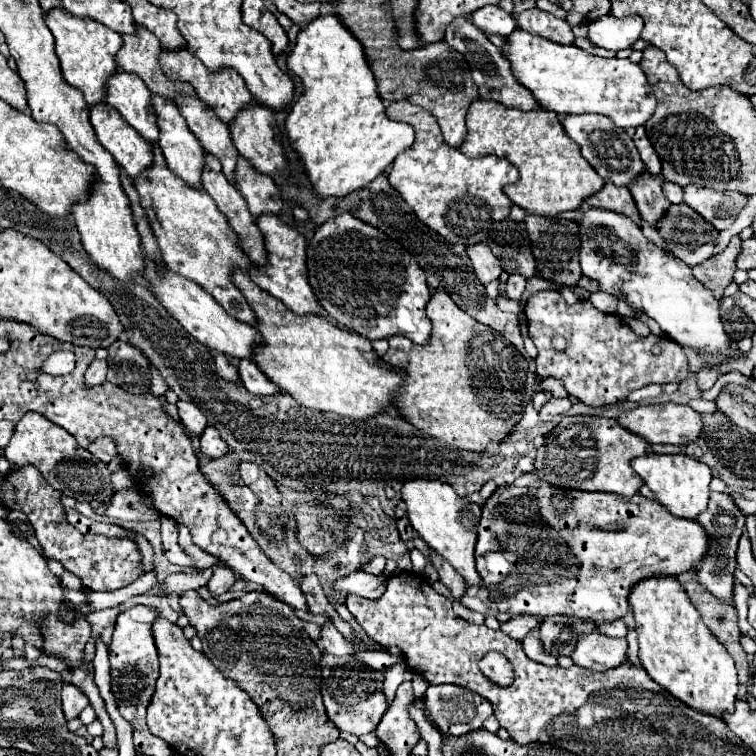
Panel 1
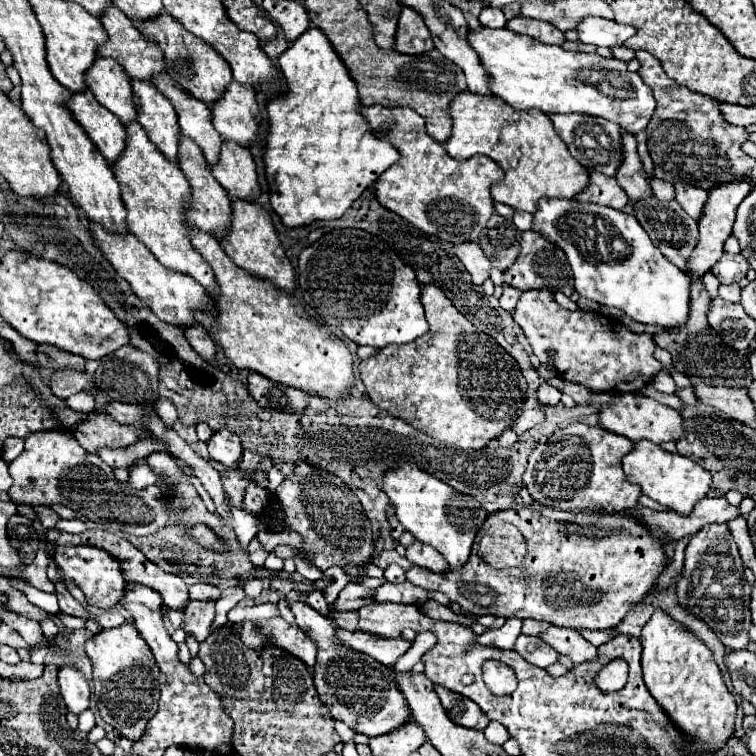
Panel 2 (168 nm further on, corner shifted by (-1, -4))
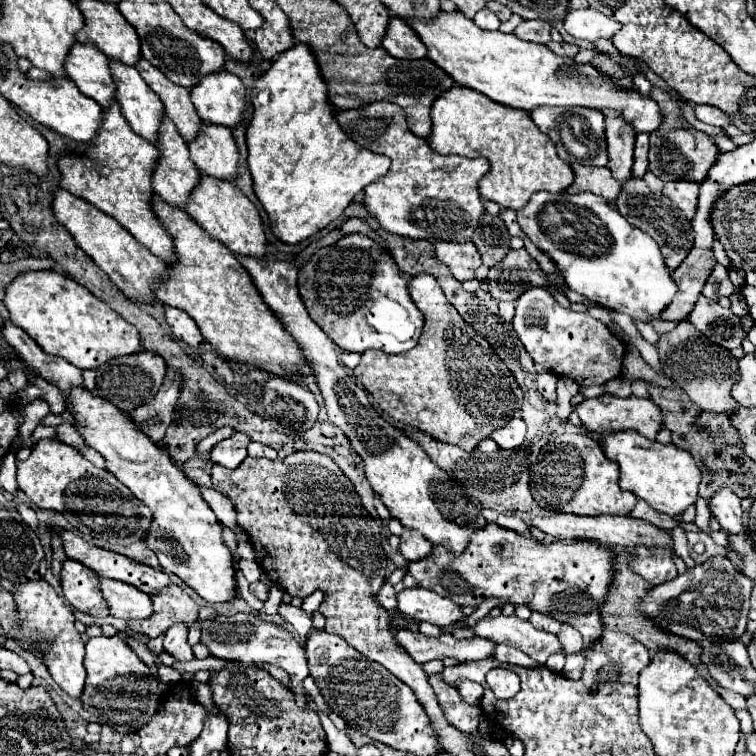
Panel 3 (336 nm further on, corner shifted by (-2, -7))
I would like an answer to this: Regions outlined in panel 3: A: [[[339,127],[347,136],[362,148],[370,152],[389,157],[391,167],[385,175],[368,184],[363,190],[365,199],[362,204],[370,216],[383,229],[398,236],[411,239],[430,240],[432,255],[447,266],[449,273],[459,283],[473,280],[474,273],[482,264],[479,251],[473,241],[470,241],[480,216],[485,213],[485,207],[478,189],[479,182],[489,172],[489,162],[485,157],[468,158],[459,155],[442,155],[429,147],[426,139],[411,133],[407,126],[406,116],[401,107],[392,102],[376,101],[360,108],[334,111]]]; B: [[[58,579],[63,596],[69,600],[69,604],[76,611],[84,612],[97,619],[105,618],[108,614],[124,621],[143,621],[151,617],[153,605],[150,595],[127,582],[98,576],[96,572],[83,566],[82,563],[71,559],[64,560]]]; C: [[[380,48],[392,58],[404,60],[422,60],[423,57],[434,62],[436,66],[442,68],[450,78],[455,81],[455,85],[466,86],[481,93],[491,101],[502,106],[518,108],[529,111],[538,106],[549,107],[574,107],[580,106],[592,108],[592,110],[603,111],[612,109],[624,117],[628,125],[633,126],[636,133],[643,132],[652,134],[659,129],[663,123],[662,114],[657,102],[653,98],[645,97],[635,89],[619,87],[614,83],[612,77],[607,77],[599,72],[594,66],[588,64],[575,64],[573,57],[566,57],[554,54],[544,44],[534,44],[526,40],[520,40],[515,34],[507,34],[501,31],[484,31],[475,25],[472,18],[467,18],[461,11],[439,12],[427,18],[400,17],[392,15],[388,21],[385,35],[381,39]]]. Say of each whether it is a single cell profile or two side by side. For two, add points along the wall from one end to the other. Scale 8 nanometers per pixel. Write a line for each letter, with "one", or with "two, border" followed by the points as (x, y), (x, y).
A: two, border (469, 241), (436, 239), (432, 243)
B: two, border (98, 576), (97, 589), (109, 613)
C: two, border (403, 18), (423, 42), (426, 56)

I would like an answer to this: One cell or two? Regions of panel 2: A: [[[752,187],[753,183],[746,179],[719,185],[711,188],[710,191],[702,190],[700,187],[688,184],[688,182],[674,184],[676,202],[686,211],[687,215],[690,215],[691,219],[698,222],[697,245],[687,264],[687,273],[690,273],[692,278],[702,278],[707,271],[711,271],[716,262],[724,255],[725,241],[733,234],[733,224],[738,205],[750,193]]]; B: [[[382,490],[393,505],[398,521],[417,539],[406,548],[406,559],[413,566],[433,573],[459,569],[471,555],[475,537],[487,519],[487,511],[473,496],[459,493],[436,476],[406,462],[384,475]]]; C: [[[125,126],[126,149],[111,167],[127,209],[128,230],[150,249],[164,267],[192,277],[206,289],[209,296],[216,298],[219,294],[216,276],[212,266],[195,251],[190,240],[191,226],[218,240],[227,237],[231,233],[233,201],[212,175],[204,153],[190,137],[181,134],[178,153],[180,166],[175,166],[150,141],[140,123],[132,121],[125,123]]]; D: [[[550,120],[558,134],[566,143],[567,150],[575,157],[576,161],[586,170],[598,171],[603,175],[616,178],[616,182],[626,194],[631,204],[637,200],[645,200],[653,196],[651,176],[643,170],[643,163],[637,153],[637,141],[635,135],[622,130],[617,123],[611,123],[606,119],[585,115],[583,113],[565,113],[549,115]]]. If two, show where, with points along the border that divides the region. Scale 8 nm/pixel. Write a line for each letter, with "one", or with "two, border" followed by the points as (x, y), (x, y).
A: two, border (709, 191), (704, 206), (698, 221)
B: two, border (417, 541), (419, 540), (433, 546), (443, 556), (449, 567)
C: two, border (180, 166), (179, 168), (192, 189), (192, 200), (186, 211), (186, 222), (190, 226)
D: two, border (622, 130), (622, 161), (615, 173), (616, 177)

